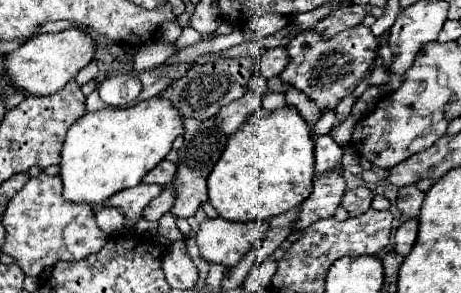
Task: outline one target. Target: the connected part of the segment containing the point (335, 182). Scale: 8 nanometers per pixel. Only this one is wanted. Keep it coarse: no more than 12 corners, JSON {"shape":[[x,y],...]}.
{"shape":[[315,176],[293,230],[331,218],[345,192],[343,176]]}

